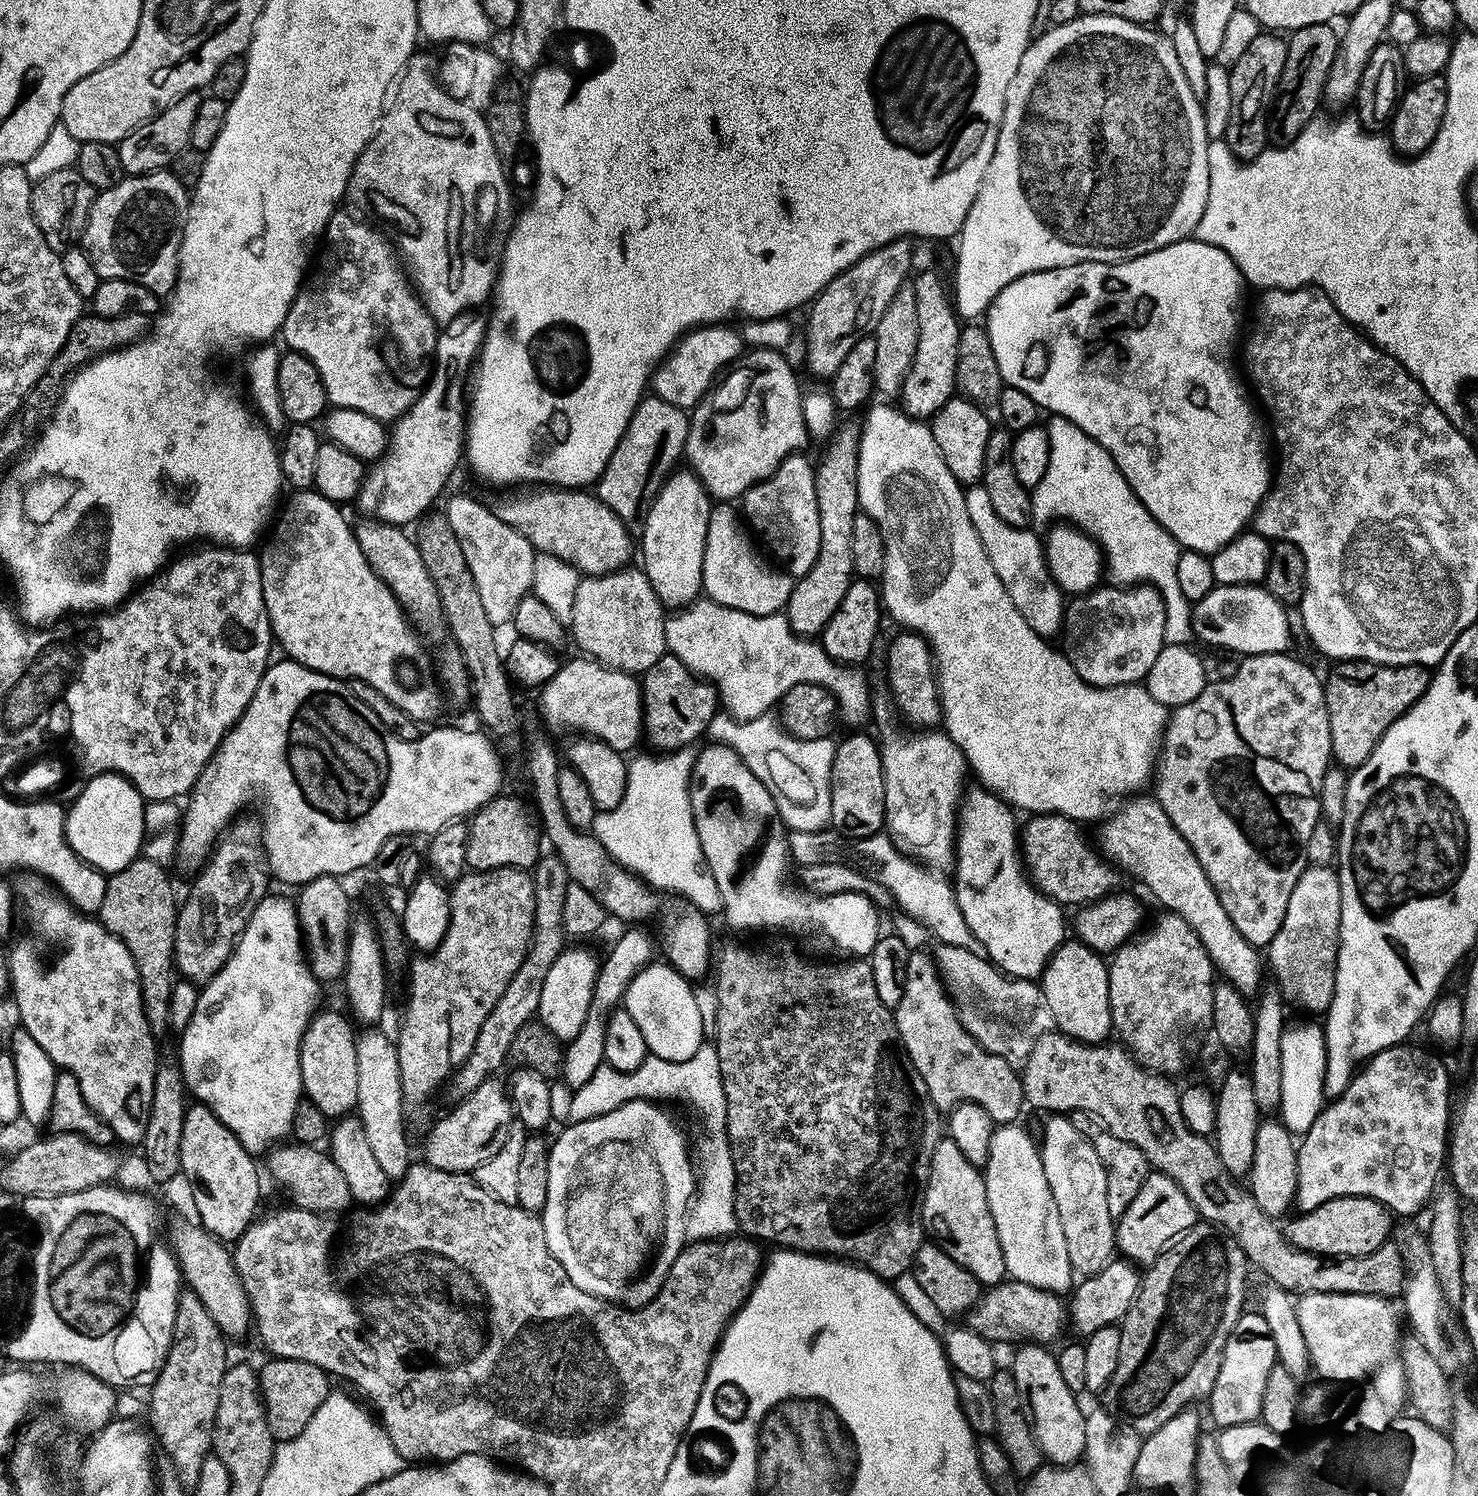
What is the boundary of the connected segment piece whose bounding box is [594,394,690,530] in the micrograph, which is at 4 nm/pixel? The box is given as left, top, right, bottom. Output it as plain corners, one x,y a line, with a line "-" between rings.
648,394
634,410
610,462
594,485
594,493
629,530
635,529
647,516
660,487
681,463
688,437
689,413
678,406
670,406
662,398

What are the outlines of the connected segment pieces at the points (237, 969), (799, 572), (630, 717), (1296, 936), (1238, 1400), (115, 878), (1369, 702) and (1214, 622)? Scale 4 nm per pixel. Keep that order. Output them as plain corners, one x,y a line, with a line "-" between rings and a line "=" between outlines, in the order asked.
269,894
250,914
250,922
246,922
246,930
242,930
239,940
236,941
235,948
232,949
230,958
222,966
218,974
199,989
196,1005
194,1006
194,1018
186,1026
186,1030
179,1037
180,1058
178,1065
184,1075
184,1082
189,1093
196,1095
195,1099
201,1104
205,1104
220,1119
229,1130
242,1142
242,1146
247,1152
253,1154
267,1153
273,1146
279,1145
292,1131
294,1122
294,1110
300,1105
302,1099
302,1089
300,1086
300,1043
302,1034
307,1030
308,1023
318,1011
316,1003
320,1000
321,981
314,975
314,968
306,959
306,948
302,943
302,933
300,931
300,917
297,916
293,901
283,900
280,896
=
804,454
786,457
782,466
774,470
774,474
770,474
762,482
755,484
749,492
744,493
742,503
742,516
747,527
757,537
760,535
764,539
763,547
772,551
771,559
789,576
805,576
810,566
814,566
814,558
818,558
818,546
822,543
813,461
808,461
=
565,659
554,678
547,680
539,689
541,718
556,732
569,728
570,731
576,732
572,734
583,734
593,740
601,740
603,744
609,744
615,752
628,754
636,743
641,743
644,727
644,703
640,697
639,679
631,672
619,672
617,668
608,668
597,660
579,659
=
1312,864
1305,868
1302,878
1298,878
1298,886
1294,886
1293,892
1290,893
1290,902
1286,902
1286,918
1278,934
1274,934
1272,941
1266,945
1266,964
1271,975
1272,972
1276,975
1275,983
1291,1007
1293,1004
1304,1012
1327,1013
1330,1002
1334,998
1336,950
1340,947
1341,902
1342,894
1337,869
1328,864
=
1245,1311
1237,1318
1232,1333
1226,1338
1222,1362
1218,1366
1218,1376
1214,1378
1212,1391
1206,1397
1216,1426
1225,1428
1260,1420
1262,1390
1266,1388
1267,1375
1277,1362
1274,1340
1268,1335
1266,1319
1259,1311
=
137,858
122,871
111,873
106,886
106,898
102,898
98,913
101,926
119,938
134,958
134,966
140,979
140,993
144,999
146,1022
153,1036
157,1038
163,1037
164,1027
169,1027
172,985
178,976
172,959
178,896
176,900
168,871
163,864
=
1345,660
1333,668
1324,684
1332,760
1345,770
1355,770
1370,758
1388,727
1426,694
1430,672
1423,664
1369,664
1367,660
=
1216,584
1204,598
1192,604
1192,634
1197,641
1201,640
1212,650
1223,650
1241,657
1254,654
1270,654
1271,652
1289,651
1288,643
1292,640
1292,628
1288,625
1289,609
1274,598
1267,588
1260,584
1243,584
1242,586
1226,586

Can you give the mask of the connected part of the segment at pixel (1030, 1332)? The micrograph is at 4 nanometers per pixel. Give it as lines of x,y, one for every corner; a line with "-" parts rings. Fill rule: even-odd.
1008,1278
999,1284
985,1287
975,1304
966,1313
967,1327
973,1328
979,1336
993,1342
1016,1340
1048,1342
1056,1332
1060,1319
1065,1319
1066,1304
1057,1293
1036,1289
1025,1282

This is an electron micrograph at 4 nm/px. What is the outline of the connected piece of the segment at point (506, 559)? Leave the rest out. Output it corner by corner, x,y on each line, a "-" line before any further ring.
472,496
450,497
446,515
458,538
458,546
462,546
466,566
474,574
474,586
478,586
486,618
490,618
493,626
507,625
518,610
518,602
532,592
536,549
514,526
506,526
502,518
495,516
487,503
479,504

